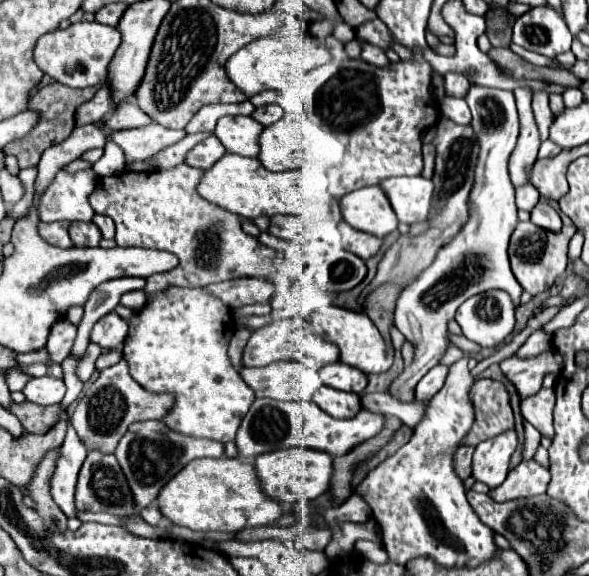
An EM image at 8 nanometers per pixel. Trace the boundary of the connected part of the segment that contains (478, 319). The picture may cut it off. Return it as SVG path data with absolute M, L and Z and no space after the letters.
M488 290L468 298L456 312L464 336L484 348L498 346L514 328L514 306L506 292Z

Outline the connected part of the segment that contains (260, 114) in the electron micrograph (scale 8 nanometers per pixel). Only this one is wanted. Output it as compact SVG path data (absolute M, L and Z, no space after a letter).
M268 104L268 106L262 106L262 108L256 108L254 110L254 118L262 124L262 126L270 126L274 122L278 122L282 118L284 110L278 106L278 104Z

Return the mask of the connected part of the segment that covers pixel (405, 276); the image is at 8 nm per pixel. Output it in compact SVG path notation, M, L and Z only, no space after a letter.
M452 120L440 122L432 144L436 146L436 152L438 152L436 172L434 172L434 186L436 186L434 214L430 216L428 222L412 224L410 232L402 234L386 250L386 254L378 266L378 274L376 274L374 282L360 296L362 302L364 302L366 294L382 282L400 282L402 286L410 284L426 266L430 266L430 262L434 262L438 250L444 244L448 244L458 234L458 230L462 230L462 226L466 224L466 220L470 216L468 198L470 198L470 190L474 186L474 166L476 166L476 158L478 158L478 142L474 140L472 126L458 126Z

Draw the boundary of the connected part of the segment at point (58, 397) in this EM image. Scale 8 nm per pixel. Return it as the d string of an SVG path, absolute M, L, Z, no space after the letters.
M48 374L42 378L32 378L22 392L24 392L28 402L48 406L48 404L62 402L62 398L66 394L66 386L60 378L54 378Z

